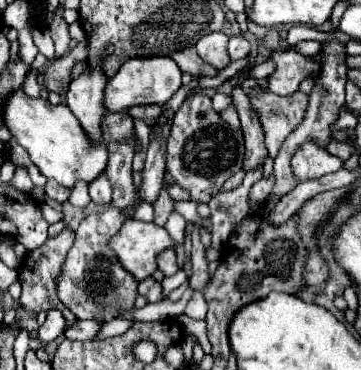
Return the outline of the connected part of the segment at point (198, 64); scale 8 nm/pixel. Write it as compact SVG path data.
M190 46L186 50L178 50L178 54L166 54L166 56L170 56L182 72L188 72L188 74L200 74L202 72L202 74L208 74L208 76L216 74L216 70L202 64L202 60L196 56L194 46Z

